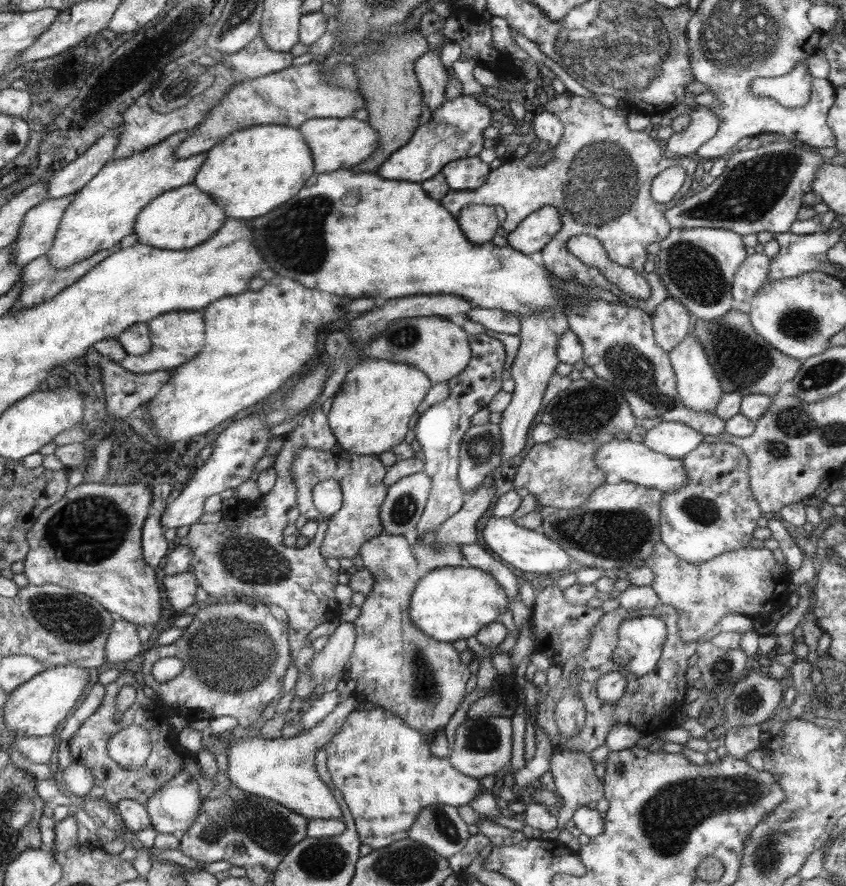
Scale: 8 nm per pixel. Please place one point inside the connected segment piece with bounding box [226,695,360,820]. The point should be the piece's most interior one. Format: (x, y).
(283, 769)

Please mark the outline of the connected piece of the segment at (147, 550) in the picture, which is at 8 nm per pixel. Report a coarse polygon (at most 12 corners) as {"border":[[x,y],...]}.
{"border":[[155,516],[145,521],[141,546],[146,564],[161,567],[173,547]]}

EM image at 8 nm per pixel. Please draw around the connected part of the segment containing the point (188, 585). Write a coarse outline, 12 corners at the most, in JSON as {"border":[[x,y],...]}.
{"border":[[190,571],[163,574],[162,590],[174,610],[193,610],[198,587]]}

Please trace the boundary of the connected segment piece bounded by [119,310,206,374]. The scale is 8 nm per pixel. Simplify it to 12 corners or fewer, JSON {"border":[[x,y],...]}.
{"border":[[202,311],[148,322],[153,350],[119,364],[135,374],[172,370],[205,346]]}

